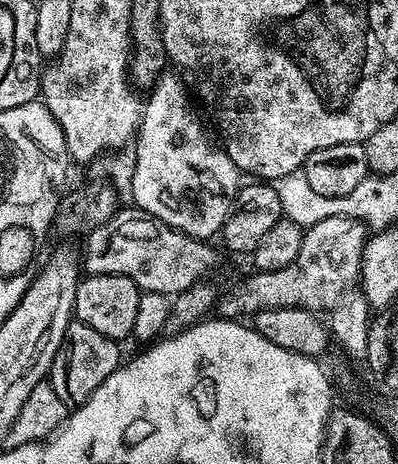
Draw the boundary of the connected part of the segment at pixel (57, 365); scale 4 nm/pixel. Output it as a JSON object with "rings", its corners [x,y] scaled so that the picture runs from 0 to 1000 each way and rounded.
{"rings":[[[186,688],[178,690],[171,713],[151,739],[151,756],[141,756],[141,774],[131,782],[121,819],[131,843],[151,851],[151,860],[168,877],[193,877],[224,864],[229,851],[309,784],[312,767],[302,754],[299,737],[281,733],[271,722],[251,722],[241,705],[221,705],[221,696]]]}

